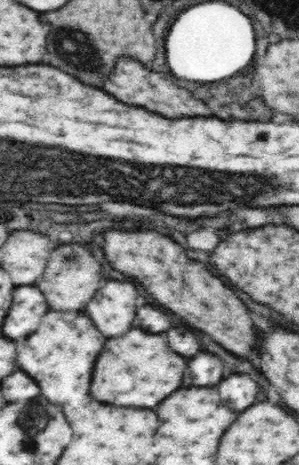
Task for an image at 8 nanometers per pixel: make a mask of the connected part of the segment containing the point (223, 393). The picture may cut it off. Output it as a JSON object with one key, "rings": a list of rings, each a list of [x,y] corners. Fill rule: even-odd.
{"rings":[[[234,374],[226,380],[222,380],[218,384],[220,390],[220,398],[224,400],[224,404],[232,410],[246,410],[248,406],[252,406],[256,402],[256,394],[258,394],[258,386],[250,376],[240,376]]]}

